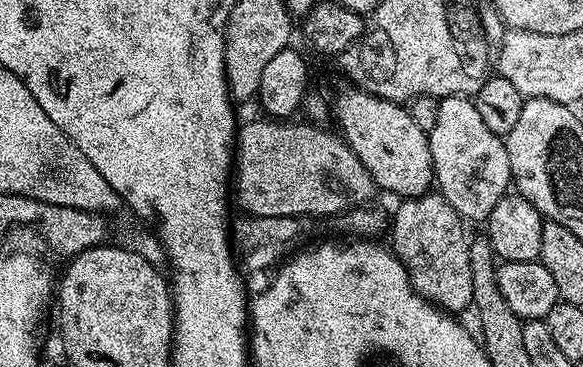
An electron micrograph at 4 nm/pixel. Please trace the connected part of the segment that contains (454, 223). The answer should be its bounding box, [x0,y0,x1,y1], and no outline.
[390,192,474,312]

